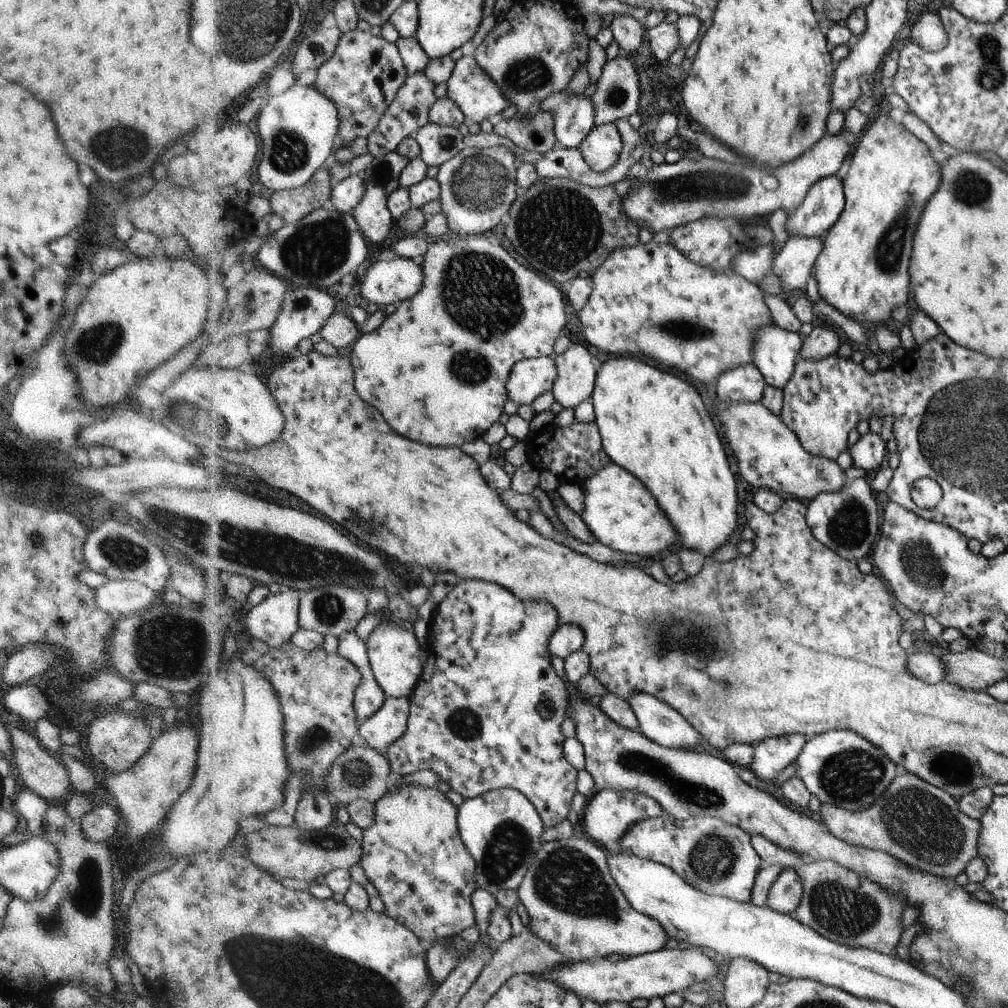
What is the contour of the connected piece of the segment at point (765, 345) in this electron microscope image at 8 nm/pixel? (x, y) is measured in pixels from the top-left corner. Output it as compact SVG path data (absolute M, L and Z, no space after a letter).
M802 323L798 332L790 332L787 328L762 326L756 332L754 344L754 365L763 374L767 386L784 390L795 372L795 364L799 360L802 344L806 336L812 332L811 323Z

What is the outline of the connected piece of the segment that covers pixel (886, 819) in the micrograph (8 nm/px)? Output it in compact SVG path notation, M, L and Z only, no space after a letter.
M902 772L900 776L895 777L895 781L883 792L882 798L874 806L866 808L862 812L850 812L832 806L832 804L822 804L820 806L820 815L826 828L838 838L848 844L865 847L868 850L880 850L890 856L900 860L905 865L914 869L922 870L934 876L954 879L959 876L970 860L979 857L978 840L982 824L980 821L974 821L958 810L956 800L950 793L943 789L922 780L916 774Z

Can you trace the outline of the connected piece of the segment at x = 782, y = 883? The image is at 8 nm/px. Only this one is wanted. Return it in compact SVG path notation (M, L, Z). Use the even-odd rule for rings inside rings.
M783 868L779 878L772 884L767 906L775 912L795 916L803 900L803 884L793 868Z

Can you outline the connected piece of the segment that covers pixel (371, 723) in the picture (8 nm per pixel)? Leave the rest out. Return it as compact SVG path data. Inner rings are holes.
M388 697L386 706L361 726L361 736L370 747L387 753L406 735L411 713L411 697Z

